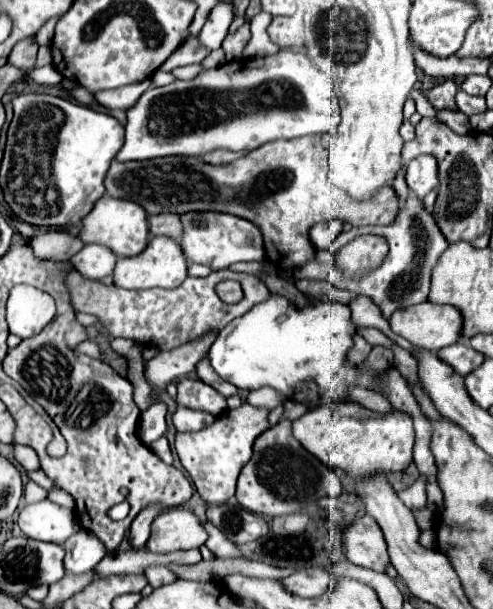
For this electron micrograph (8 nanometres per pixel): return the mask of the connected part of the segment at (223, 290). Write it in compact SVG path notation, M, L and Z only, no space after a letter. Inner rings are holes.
M226 280L220 282L216 287L216 292L225 303L231 304L240 301L240 286L237 281Z

